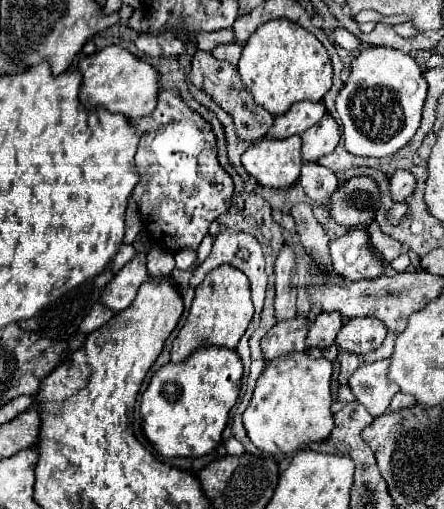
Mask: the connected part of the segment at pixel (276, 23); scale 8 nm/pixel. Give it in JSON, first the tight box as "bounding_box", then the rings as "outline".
{"bounding_box":[238,20,332,116],"outline":[[[270,20],[262,24],[246,40],[238,70],[256,104],[274,116],[284,114],[294,102],[300,100],[320,102],[332,86],[332,64],[326,48],[316,40],[314,34],[292,20]]]}

